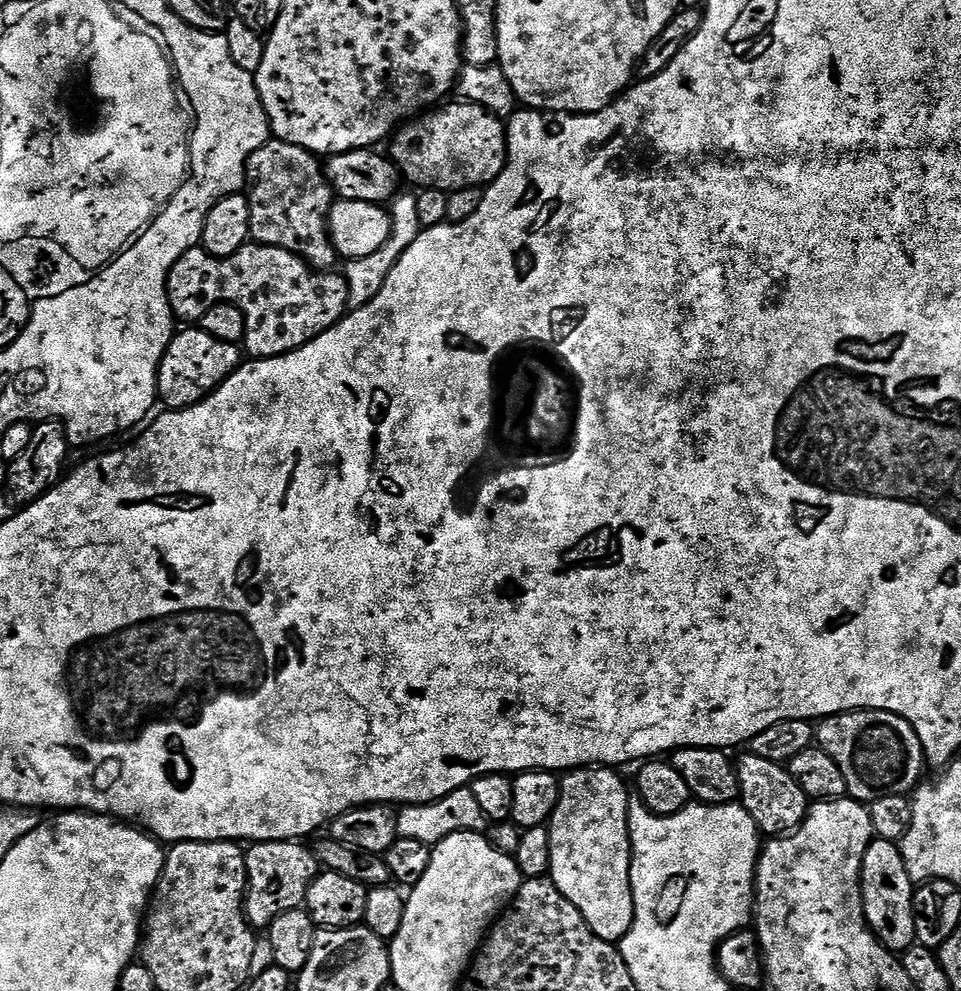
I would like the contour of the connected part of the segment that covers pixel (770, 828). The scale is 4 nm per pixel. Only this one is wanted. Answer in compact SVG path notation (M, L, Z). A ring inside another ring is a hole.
M745 754L741 760L735 761L738 782L740 783L739 803L754 818L765 837L775 838L796 831L800 823L808 817L810 801L808 795L794 782L787 767L774 762L766 762L766 758L758 758Z

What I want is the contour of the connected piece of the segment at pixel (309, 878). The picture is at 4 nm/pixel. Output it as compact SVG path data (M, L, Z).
M262 840L247 849L244 861L248 871L248 890L244 898L244 914L253 929L266 930L286 910L301 907L308 891L322 871L316 853L304 842L294 840Z

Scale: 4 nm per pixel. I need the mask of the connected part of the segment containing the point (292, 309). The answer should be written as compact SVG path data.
M255 242L243 244L229 256L211 256L203 246L186 250L186 254L174 262L168 275L168 301L173 317L180 322L198 322L215 304L238 306L246 318L243 351L258 360L281 356L306 346L306 342L333 328L349 311L348 282L339 271L317 270L290 250Z

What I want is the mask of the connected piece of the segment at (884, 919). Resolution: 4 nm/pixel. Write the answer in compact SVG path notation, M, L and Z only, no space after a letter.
M873 839L862 858L860 897L864 903L864 917L868 929L878 937L881 946L893 954L903 954L909 946L916 943L913 891L914 881L910 878L910 874L906 874L906 862L902 862L899 843Z

